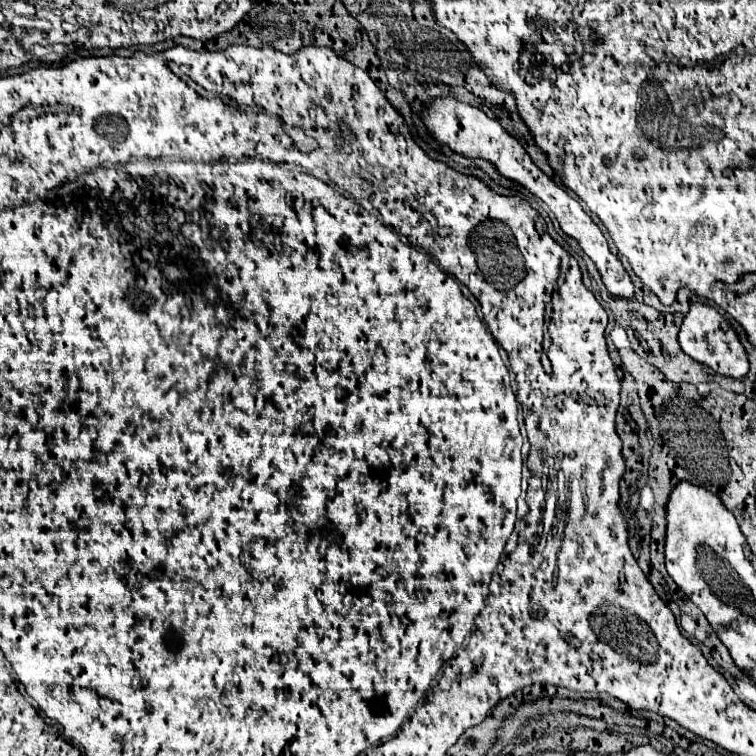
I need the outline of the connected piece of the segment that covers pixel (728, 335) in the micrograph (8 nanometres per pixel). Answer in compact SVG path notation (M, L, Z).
M694 303L682 321L678 343L686 355L690 355L694 361L708 365L718 375L742 379L748 373L748 357L742 343L738 341L734 327L714 307L708 307L704 303Z

